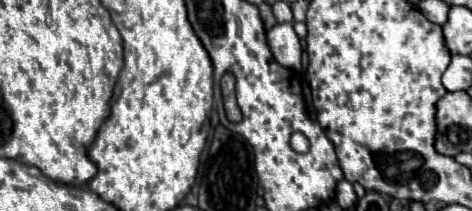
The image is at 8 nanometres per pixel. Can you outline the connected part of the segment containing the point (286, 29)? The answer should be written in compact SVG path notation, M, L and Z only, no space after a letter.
M277 23L271 27L267 31L267 41L277 63L295 71L301 69L301 41L291 23Z

